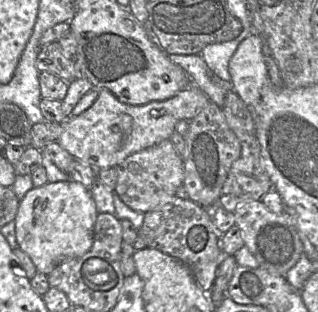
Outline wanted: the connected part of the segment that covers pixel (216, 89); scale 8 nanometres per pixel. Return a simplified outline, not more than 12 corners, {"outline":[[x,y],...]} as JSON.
{"outline":[[199,54],[169,58],[222,109],[231,82],[218,77]]}

